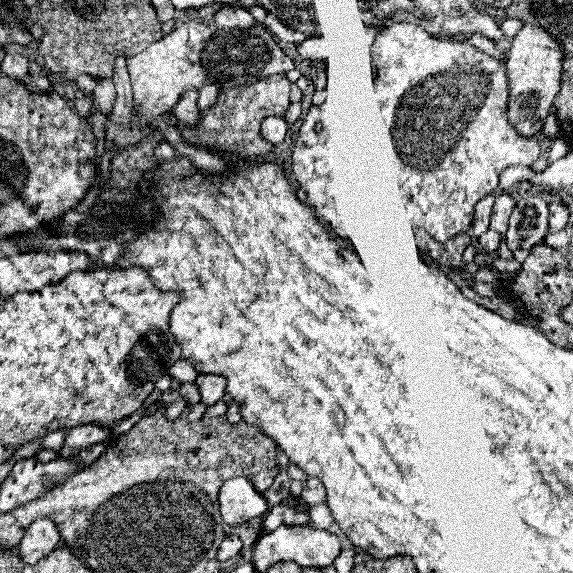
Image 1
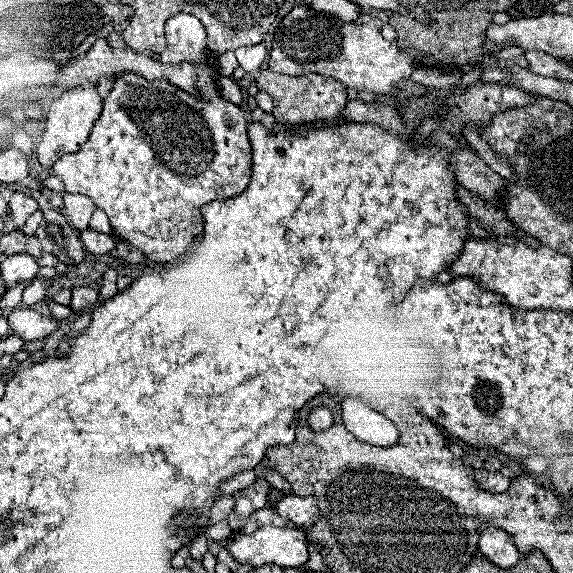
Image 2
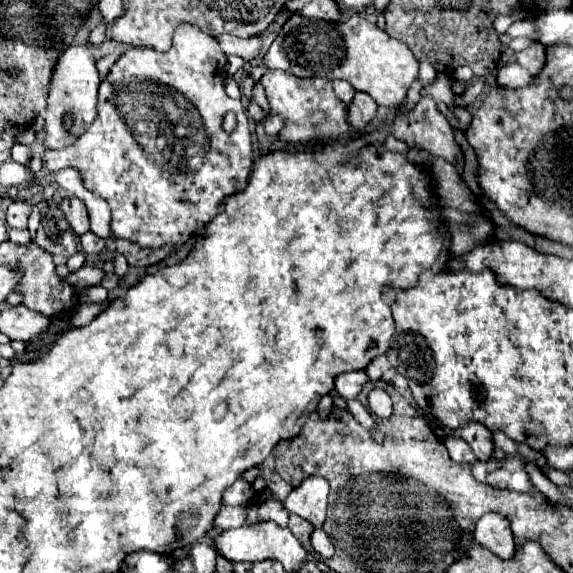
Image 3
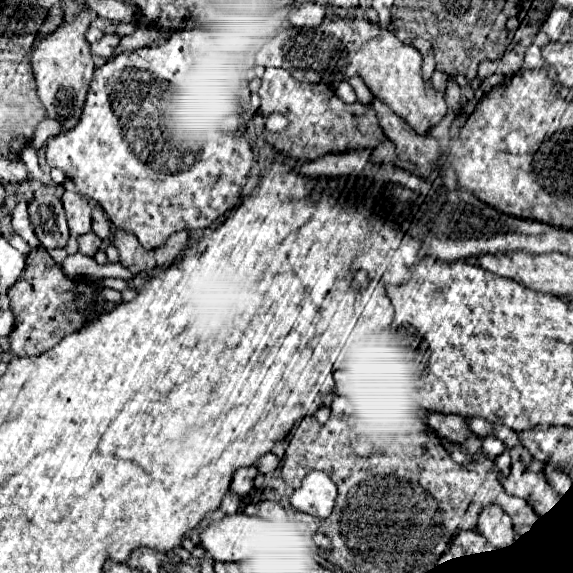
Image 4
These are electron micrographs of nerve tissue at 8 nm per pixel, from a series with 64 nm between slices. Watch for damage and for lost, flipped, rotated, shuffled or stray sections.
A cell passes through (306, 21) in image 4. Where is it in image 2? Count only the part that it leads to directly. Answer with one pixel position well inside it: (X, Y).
(336, 5)

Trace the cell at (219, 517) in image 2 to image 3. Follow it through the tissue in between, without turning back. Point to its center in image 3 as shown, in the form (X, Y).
(240, 493)

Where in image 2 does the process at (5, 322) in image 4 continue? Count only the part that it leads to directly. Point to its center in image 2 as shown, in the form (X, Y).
(27, 324)

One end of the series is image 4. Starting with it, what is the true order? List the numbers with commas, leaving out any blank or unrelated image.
4, 1, 3, 2

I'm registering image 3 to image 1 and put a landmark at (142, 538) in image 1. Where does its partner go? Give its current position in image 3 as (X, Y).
(400, 530)

